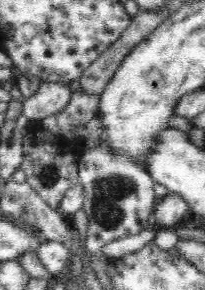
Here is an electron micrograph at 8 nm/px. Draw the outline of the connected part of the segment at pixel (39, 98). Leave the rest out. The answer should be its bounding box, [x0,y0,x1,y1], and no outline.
[22,85,75,120]

